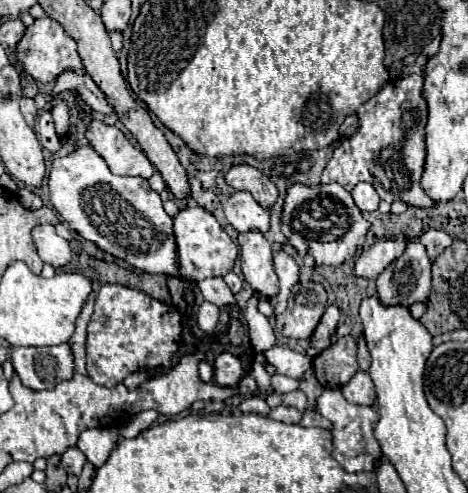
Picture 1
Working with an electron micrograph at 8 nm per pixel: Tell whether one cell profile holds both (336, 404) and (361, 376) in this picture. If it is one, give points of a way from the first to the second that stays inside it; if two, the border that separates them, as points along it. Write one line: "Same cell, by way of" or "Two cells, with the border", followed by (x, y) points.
Two cells, with the border (341, 389), (341, 392), (344, 394), (344, 397), (346, 398), (346, 401), (348, 401), (348, 403), (363, 406), (376, 405)

